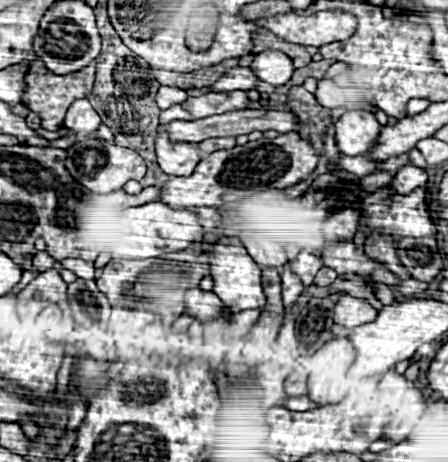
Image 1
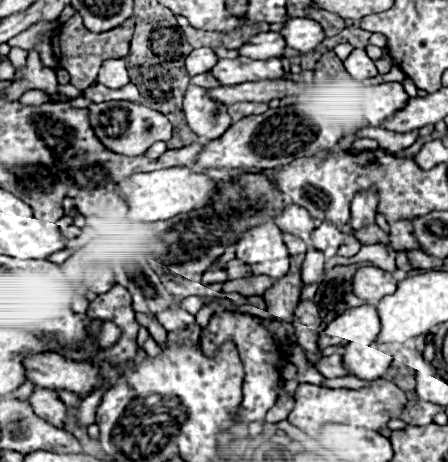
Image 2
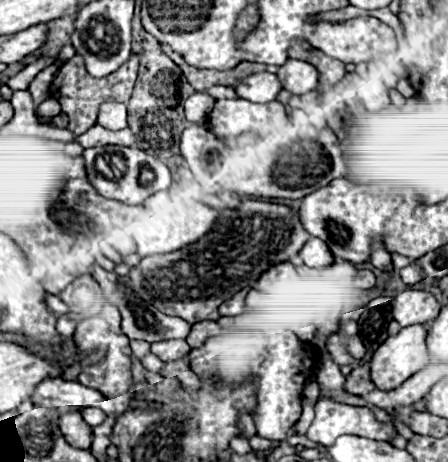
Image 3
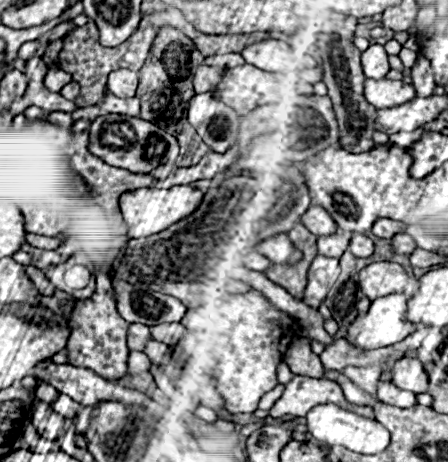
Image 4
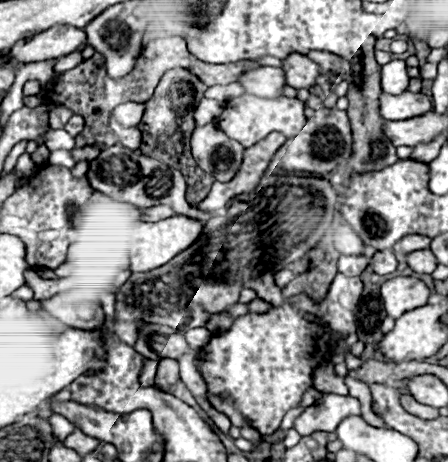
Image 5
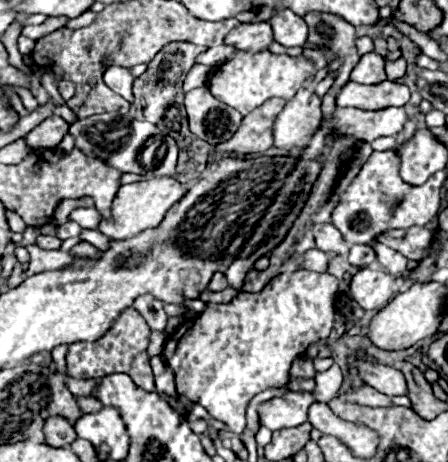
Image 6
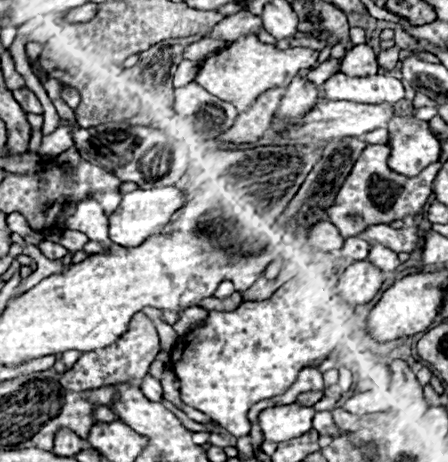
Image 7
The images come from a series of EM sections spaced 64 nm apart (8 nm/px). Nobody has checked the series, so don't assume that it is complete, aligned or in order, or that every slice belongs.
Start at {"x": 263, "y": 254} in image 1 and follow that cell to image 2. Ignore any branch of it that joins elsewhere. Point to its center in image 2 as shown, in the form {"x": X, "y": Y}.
{"x": 296, "y": 220}

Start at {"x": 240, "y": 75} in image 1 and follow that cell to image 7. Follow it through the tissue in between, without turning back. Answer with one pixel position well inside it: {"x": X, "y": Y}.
{"x": 240, "y": 24}

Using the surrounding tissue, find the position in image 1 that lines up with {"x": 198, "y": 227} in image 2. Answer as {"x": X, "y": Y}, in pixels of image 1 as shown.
{"x": 173, "y": 264}

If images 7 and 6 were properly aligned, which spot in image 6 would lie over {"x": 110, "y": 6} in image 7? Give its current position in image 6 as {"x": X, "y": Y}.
{"x": 117, "y": 13}

